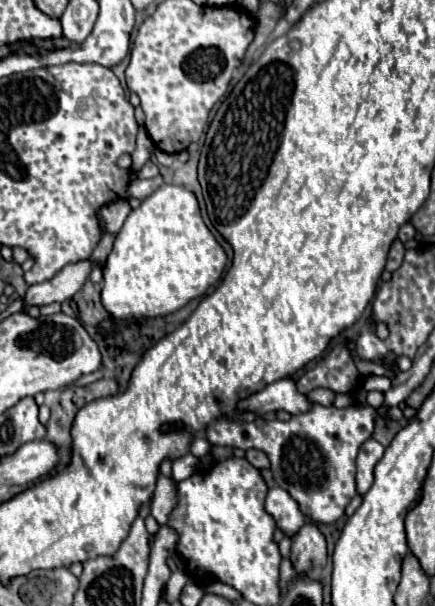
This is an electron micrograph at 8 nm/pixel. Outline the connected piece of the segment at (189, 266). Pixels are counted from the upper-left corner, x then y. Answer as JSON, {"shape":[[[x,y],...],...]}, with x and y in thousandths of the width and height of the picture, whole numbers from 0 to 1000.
{"shape":[[[372,304],[299,350],[239,436],[234,502],[262,525],[359,525],[414,512],[492,472],[524,422],[460,356],[451,323],[423,307]]]}

